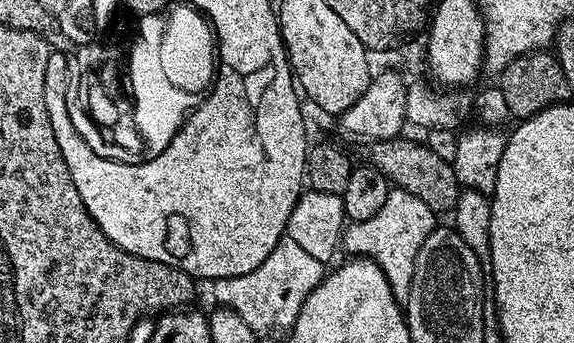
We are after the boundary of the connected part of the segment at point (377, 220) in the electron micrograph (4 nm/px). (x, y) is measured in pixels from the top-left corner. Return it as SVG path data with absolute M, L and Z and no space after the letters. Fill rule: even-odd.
M394 188L368 220L351 221L343 231L342 244L356 256L373 259L384 272L395 295L405 295L414 276L419 252L427 236L437 227L436 212L423 199L401 188Z

